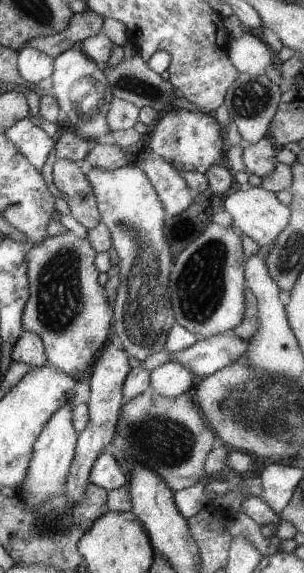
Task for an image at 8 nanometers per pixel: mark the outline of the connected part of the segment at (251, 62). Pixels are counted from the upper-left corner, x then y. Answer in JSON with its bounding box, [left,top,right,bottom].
[227,32,277,76]

